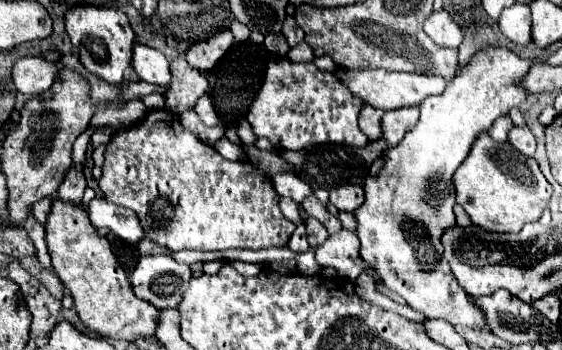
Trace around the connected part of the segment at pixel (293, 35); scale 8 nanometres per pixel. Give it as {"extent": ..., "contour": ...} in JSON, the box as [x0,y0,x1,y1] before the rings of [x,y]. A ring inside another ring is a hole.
{"extent":[282,16,304,48],"contour":[[[288,16],[288,18],[284,20],[282,34],[286,36],[286,40],[288,40],[290,48],[292,48],[292,46],[296,46],[296,44],[300,44],[300,42],[304,40],[304,32],[302,32],[302,28],[296,24],[296,20],[294,20],[292,16]]]}

